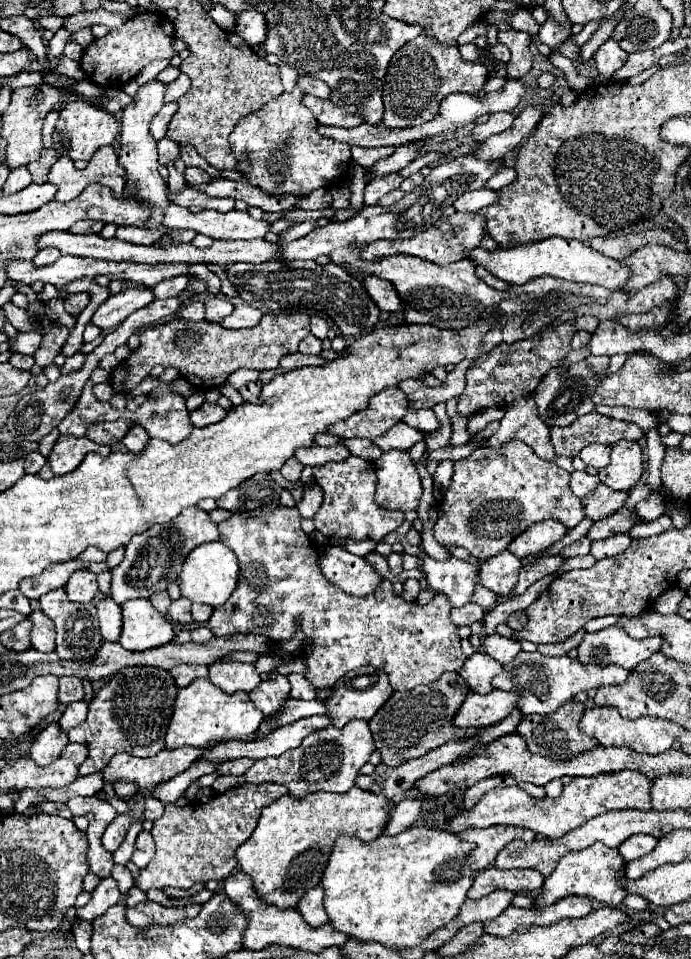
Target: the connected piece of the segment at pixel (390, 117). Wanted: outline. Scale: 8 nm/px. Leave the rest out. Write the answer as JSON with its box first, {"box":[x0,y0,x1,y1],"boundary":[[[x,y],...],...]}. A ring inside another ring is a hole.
{"box":[383,36,489,128],"boundary":[[[419,36],[395,52],[383,80],[383,124],[387,128],[421,126],[439,110],[441,100],[451,92],[479,94],[489,78],[489,70],[481,62],[467,62],[461,58],[457,46],[445,46],[431,36]]]}

